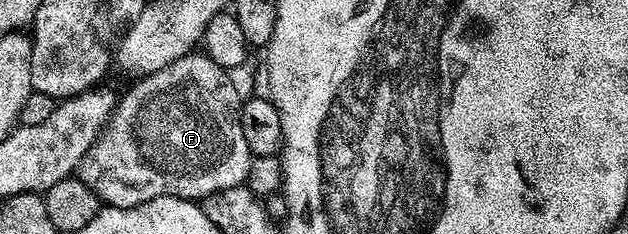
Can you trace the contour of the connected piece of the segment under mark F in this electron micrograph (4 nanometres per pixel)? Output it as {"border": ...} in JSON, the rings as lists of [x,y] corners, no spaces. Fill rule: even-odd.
{"border":[[[192,51],[186,57],[181,57],[168,66],[162,67],[156,73],[148,73],[140,76],[135,86],[128,91],[124,97],[118,100],[115,112],[102,136],[88,153],[83,157],[83,162],[79,165],[77,176],[96,193],[100,202],[116,209],[131,209],[135,205],[140,205],[146,201],[152,201],[158,197],[182,197],[184,199],[202,199],[213,195],[219,191],[225,191],[229,187],[237,187],[246,182],[249,169],[252,163],[252,155],[249,151],[249,143],[245,143],[245,131],[241,131],[241,115],[239,107],[241,96],[239,89],[230,81],[228,74],[217,63],[210,61],[202,52]]]}

